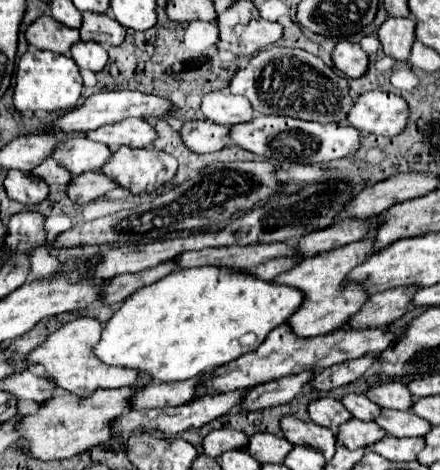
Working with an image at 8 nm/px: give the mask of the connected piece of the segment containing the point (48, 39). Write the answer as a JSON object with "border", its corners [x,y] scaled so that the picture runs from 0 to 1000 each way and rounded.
{"border":[[[91,34],[59,64],[59,85],[73,102],[114,106],[127,115],[155,115],[159,102],[182,89],[182,68],[168,60],[150,60],[132,43],[114,34]]]}

